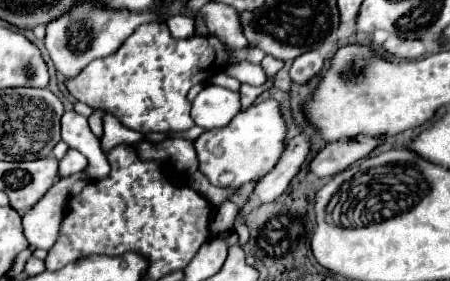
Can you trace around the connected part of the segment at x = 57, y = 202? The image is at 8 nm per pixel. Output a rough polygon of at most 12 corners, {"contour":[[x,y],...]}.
{"contour":[[89,177],[59,179],[23,215],[29,245],[49,249],[57,241],[69,197]]}

